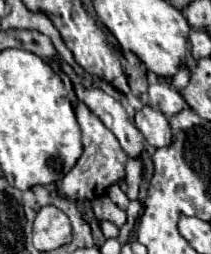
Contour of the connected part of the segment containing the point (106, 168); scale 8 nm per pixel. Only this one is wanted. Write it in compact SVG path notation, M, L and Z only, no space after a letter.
M79 105L75 109L75 115L77 115L77 121L83 131L83 155L59 183L59 191L73 201L93 199L97 195L97 189L107 189L113 183L121 181L125 177L123 161L127 159L127 155L123 155L123 151L121 151L121 145L117 143L115 135L101 123L101 119L97 119L97 115L93 115L85 105Z

